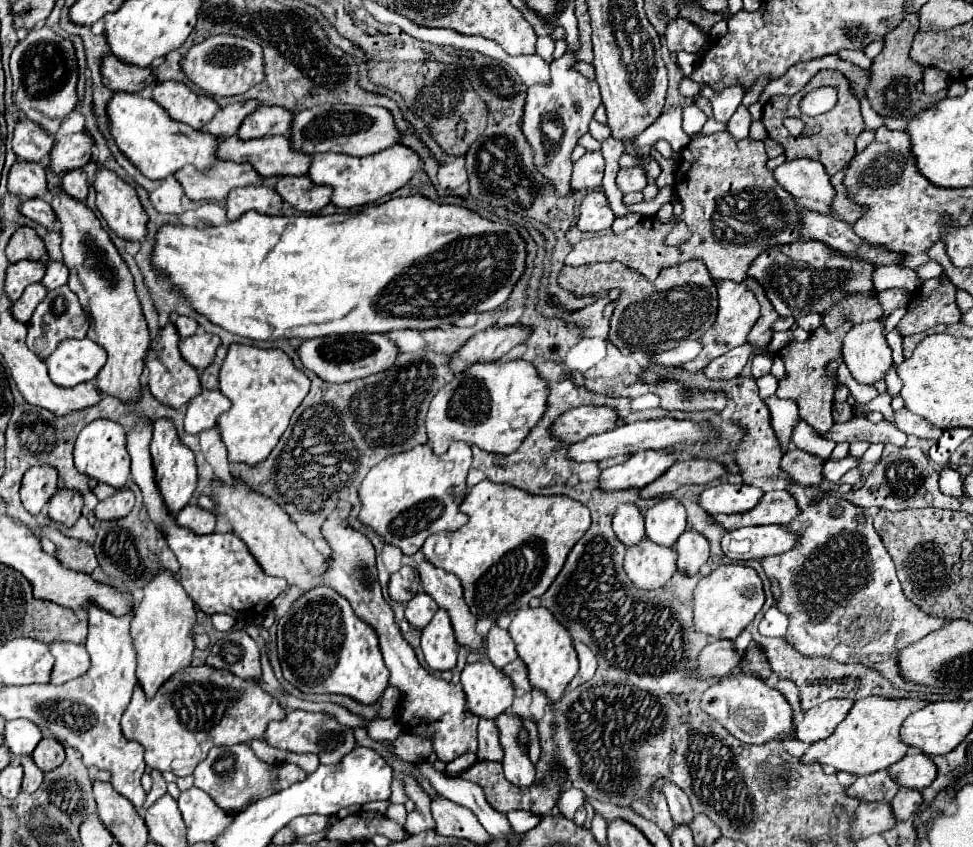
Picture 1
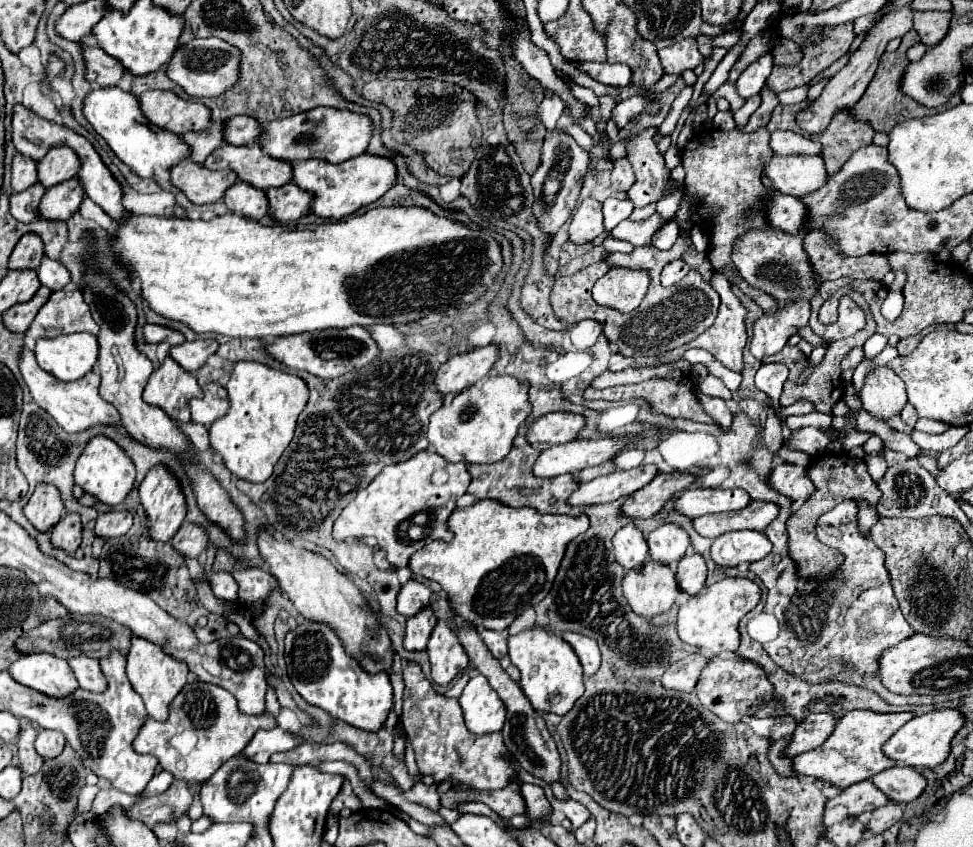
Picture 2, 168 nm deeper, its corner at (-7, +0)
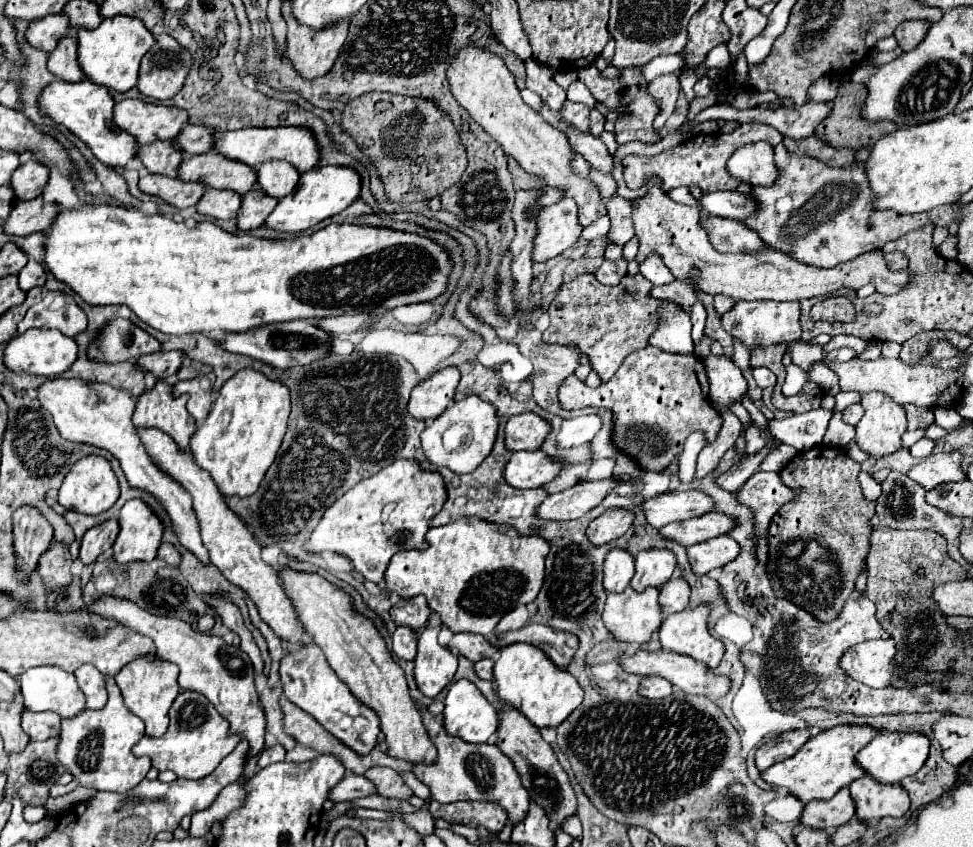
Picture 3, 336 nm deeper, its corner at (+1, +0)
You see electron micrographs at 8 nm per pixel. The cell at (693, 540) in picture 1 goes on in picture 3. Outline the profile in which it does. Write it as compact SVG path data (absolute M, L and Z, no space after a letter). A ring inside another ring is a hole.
M680 576L670 578L660 588L660 606L662 606L664 616L684 610L688 606L688 600L690 600L690 584Z

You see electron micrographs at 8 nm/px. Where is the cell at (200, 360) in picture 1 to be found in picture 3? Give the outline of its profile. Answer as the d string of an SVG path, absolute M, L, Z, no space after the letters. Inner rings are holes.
M160 350L160 352L138 358L138 366L154 372L156 378L168 378L180 370L184 358L186 358L186 354L182 350L170 350L170 352Z

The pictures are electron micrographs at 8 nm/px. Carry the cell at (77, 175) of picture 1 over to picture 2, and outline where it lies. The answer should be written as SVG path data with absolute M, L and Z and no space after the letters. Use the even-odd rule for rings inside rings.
M76 178L70 182L62 182L54 188L48 188L38 206L38 218L68 220L80 208L82 198L84 198L84 190Z

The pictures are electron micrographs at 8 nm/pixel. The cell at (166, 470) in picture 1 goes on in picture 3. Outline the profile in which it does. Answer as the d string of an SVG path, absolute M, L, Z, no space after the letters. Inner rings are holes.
M140 498L128 500L120 510L120 534L114 542L114 558L118 562L152 560L162 542L164 524L154 510Z

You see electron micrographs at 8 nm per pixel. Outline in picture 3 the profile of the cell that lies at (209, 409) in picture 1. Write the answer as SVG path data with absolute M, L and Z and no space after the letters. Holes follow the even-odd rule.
M214 374L198 376L192 380L184 380L184 382L180 380L174 386L176 390L190 394L186 408L196 422L202 422L212 410L212 384L214 384Z

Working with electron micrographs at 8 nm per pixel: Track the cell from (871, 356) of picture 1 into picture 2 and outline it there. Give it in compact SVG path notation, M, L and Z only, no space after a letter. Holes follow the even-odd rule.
M880 366L866 378L860 400L868 414L886 422L892 416L900 416L902 408L906 406L904 382L892 370Z

